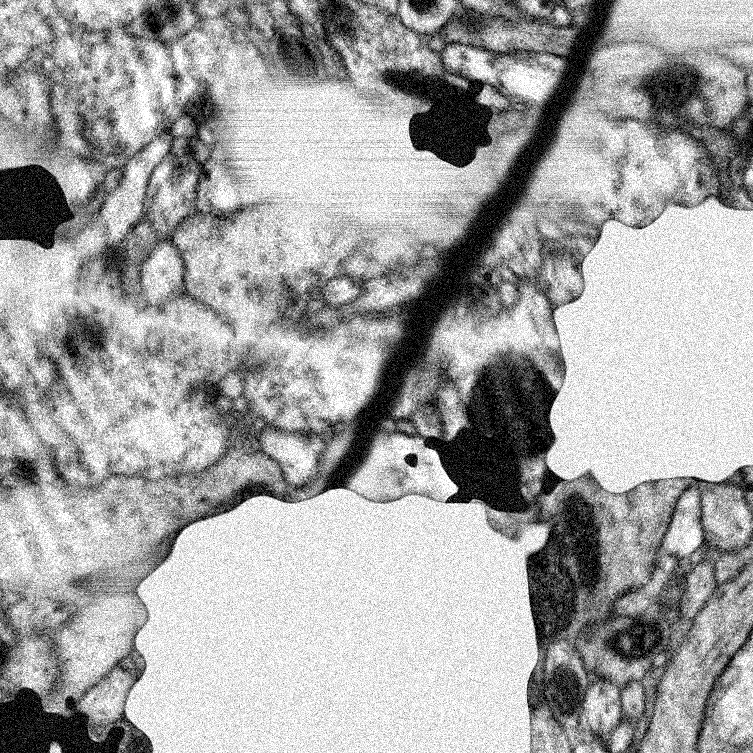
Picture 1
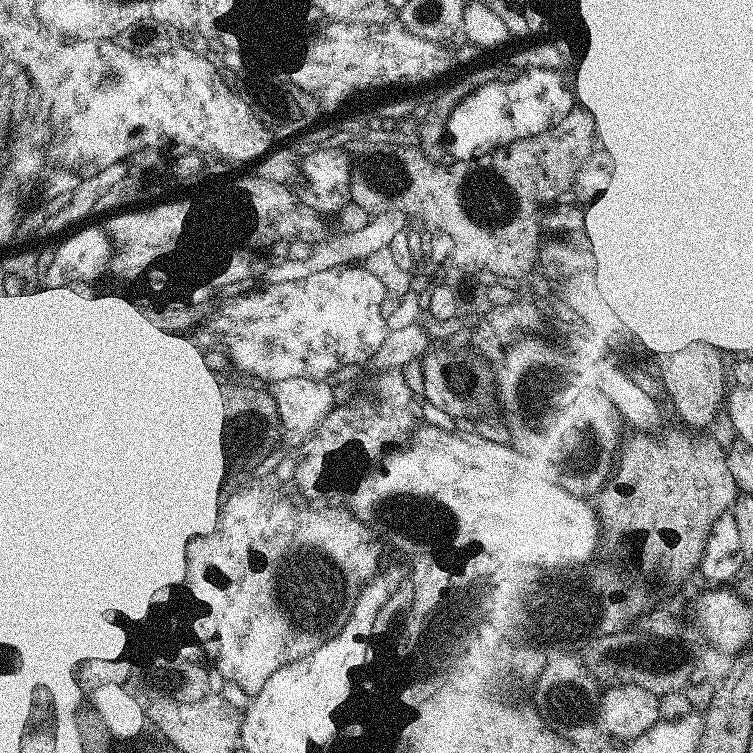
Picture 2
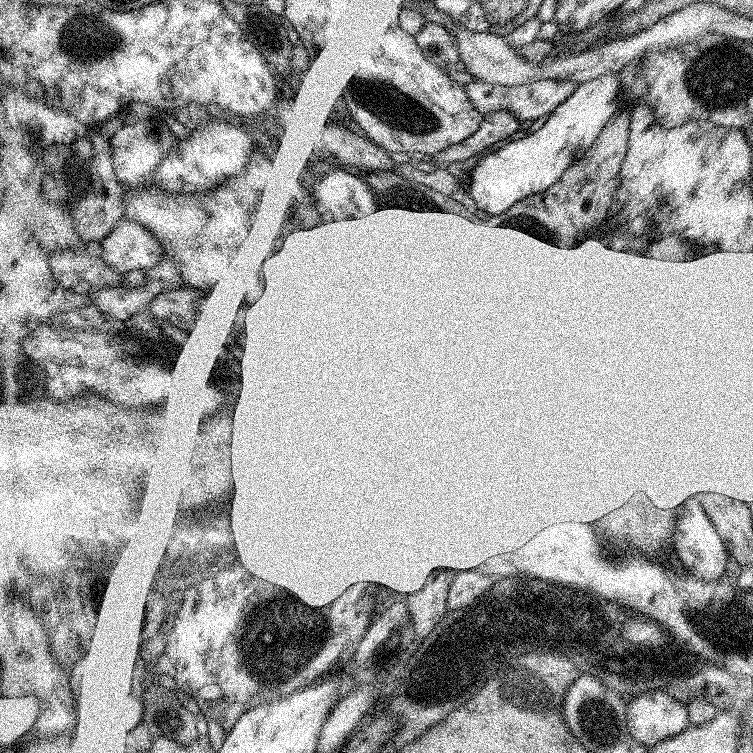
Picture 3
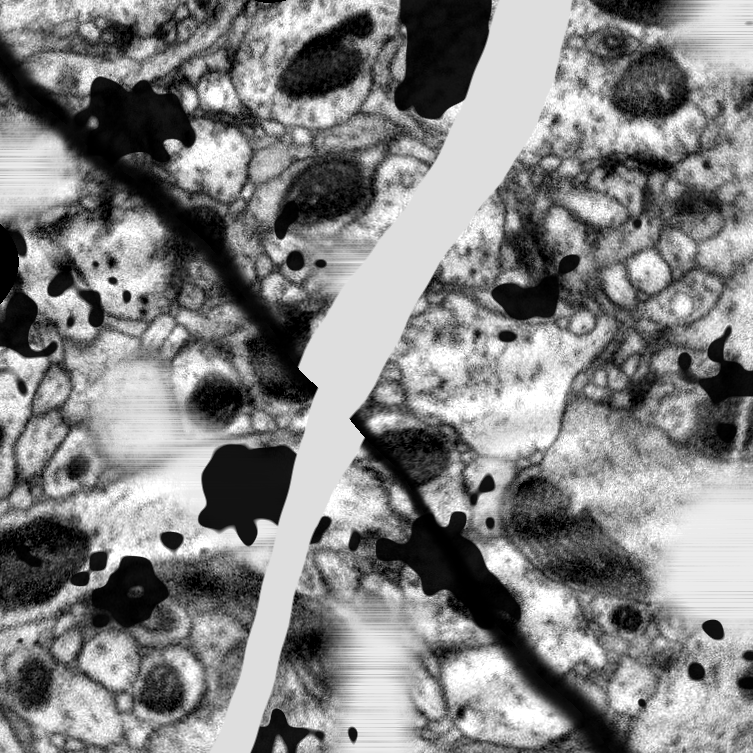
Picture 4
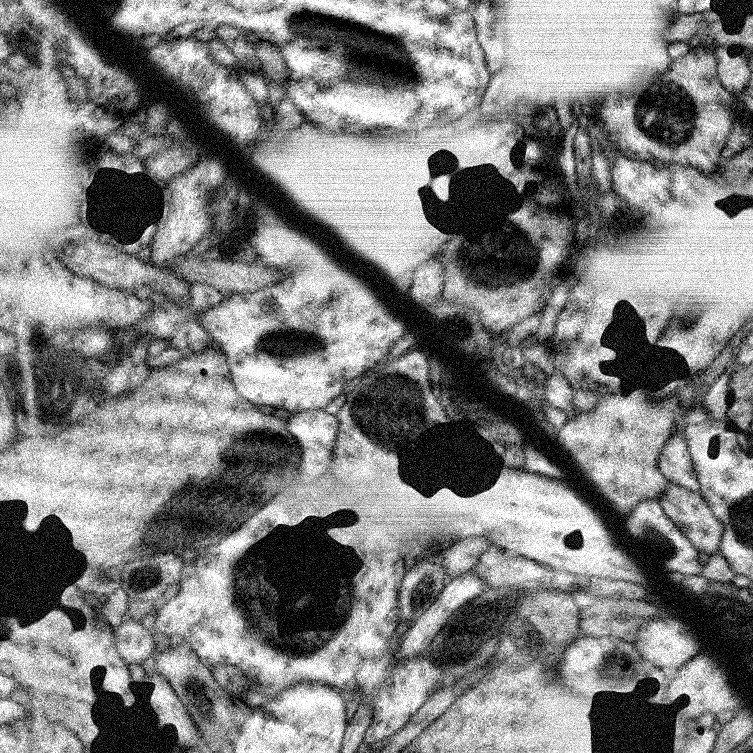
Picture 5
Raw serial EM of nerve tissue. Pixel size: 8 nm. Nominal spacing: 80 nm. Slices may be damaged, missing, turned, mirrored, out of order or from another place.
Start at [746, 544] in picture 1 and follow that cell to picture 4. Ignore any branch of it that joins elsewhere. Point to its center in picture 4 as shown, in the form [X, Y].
[43, 432]

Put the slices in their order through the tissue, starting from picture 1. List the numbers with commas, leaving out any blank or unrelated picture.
1, 2, 3, 4, 5

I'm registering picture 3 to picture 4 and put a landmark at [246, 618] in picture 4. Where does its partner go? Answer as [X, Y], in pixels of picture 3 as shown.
[510, 641]

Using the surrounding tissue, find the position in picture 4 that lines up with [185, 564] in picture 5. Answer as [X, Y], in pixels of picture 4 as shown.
[585, 600]

